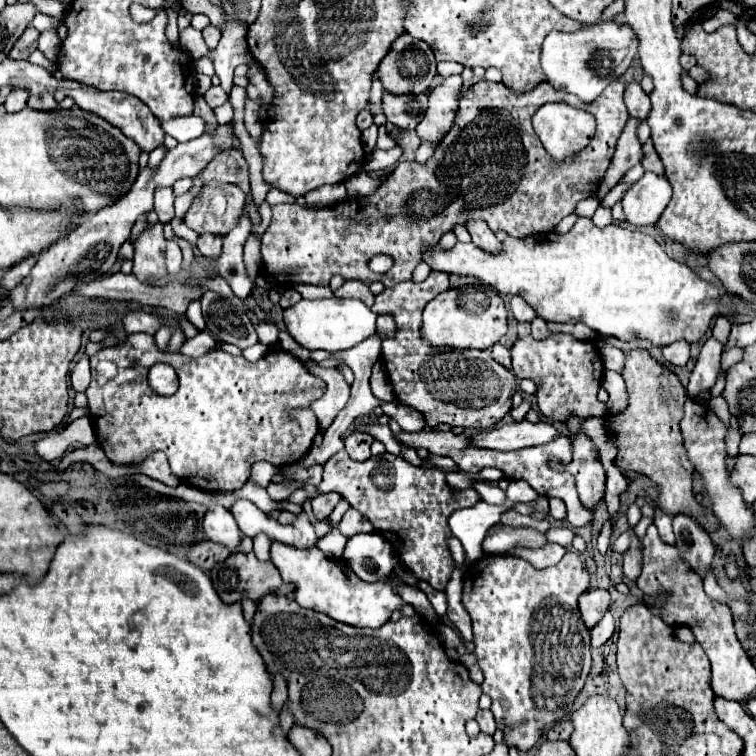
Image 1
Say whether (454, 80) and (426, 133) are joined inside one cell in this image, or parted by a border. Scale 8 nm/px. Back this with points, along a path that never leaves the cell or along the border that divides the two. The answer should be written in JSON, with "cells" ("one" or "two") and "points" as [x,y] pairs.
{"cells":"one","points":[[436,119]]}

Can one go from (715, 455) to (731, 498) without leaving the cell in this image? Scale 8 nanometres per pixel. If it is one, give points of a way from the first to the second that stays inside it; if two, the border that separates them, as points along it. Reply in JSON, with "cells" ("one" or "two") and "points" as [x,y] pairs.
{"cells":"one","points":[[720,477]]}

